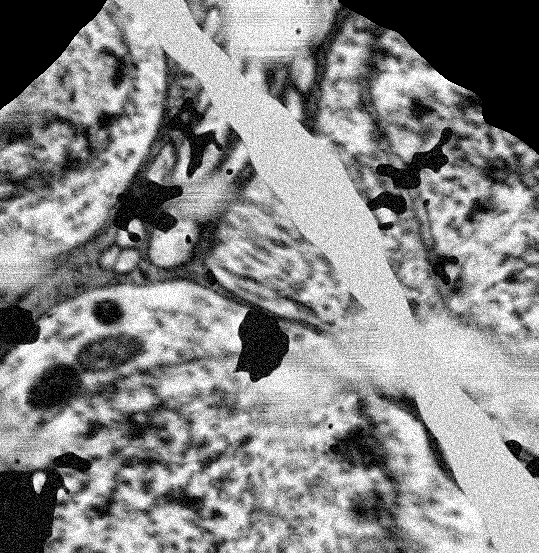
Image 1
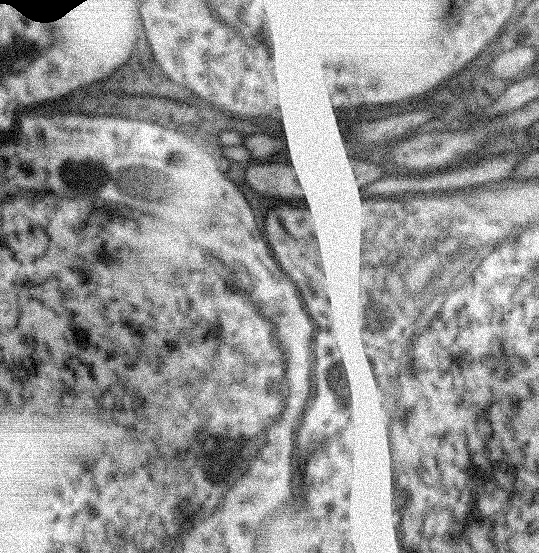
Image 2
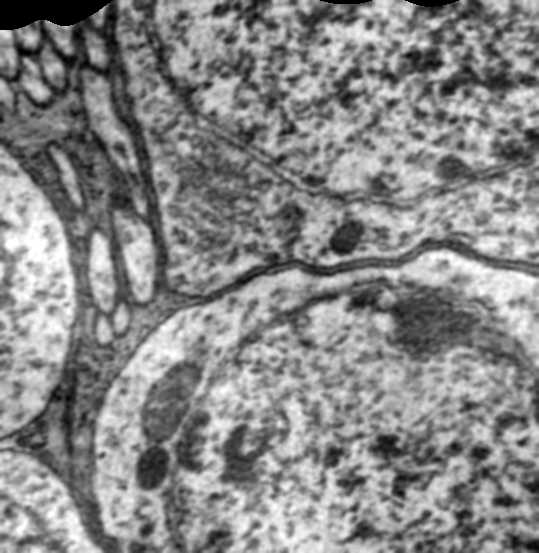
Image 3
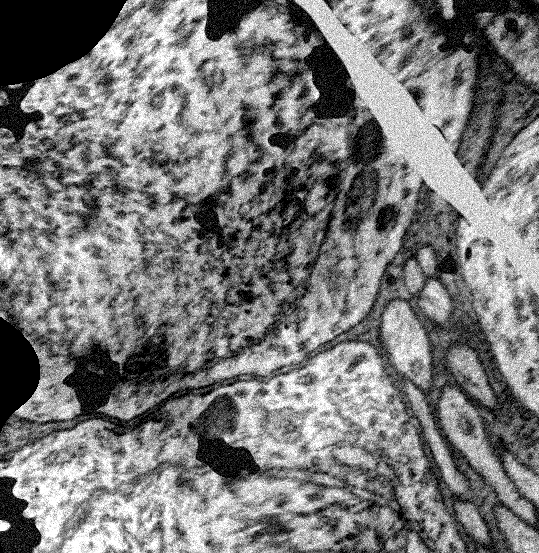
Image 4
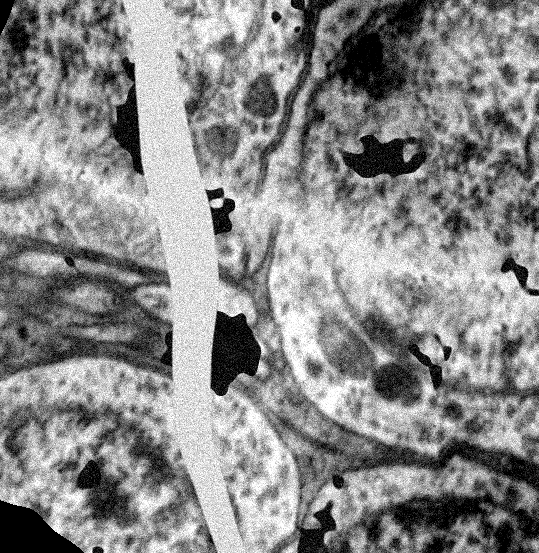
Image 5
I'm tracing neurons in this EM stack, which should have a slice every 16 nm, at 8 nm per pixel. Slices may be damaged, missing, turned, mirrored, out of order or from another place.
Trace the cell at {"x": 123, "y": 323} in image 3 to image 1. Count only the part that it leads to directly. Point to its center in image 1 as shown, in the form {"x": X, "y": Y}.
{"x": 127, "y": 262}

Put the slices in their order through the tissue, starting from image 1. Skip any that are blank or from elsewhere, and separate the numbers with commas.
1, 4, 2, 5, 3

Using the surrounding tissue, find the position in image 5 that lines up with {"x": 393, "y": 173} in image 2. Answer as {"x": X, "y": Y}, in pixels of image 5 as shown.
{"x": 126, "y": 288}

